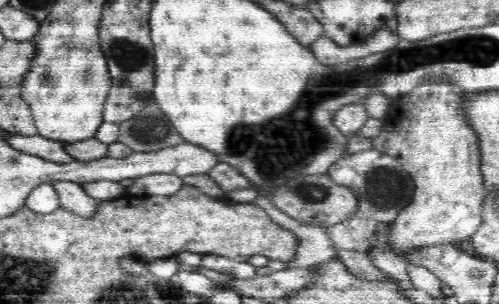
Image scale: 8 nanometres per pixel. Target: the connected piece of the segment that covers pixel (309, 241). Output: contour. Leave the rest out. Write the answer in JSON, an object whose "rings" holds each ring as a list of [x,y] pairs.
{"rings":[[[258,196],[254,203],[266,211],[270,220],[283,229],[290,231],[298,238],[298,245],[296,245],[296,255],[294,261],[288,261],[287,267],[303,268],[336,259],[338,249],[334,247],[334,242],[330,240],[326,227],[314,227],[306,225],[289,217],[278,209],[268,198],[265,196]]]}

